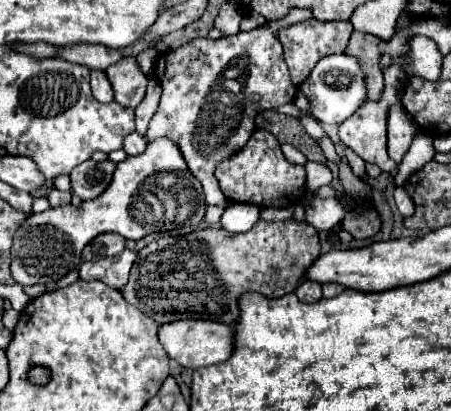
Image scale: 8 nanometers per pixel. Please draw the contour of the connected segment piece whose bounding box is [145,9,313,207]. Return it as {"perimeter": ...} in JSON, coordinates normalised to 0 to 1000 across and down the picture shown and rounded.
{"perimeter":[[[645,22],[627,46],[592,51],[561,75],[486,95],[441,90],[353,134],[344,182],[361,212],[361,236],[322,333],[330,343],[375,333],[397,353],[424,421],[446,440],[463,499],[503,499],[503,479],[472,426],[477,397],[512,382],[548,348],[574,270],[614,265],[654,241],[659,212],[641,192],[619,75],[681,46],[694,46],[690,22]]]}

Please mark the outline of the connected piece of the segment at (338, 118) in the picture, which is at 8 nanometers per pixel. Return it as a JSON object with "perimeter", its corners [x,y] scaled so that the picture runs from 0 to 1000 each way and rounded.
{"perimeter":[[[765,129],[712,144],[663,217],[690,246],[690,265],[685,265],[690,280],[725,304],[756,304],[814,246],[814,207],[800,153]]]}

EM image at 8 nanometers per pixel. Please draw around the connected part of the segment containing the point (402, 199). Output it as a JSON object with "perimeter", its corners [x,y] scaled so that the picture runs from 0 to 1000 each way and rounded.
{"perimeter":[[[880,455],[880,509],[894,528],[907,528],[916,523],[916,489],[898,474],[898,460],[894,455]]]}

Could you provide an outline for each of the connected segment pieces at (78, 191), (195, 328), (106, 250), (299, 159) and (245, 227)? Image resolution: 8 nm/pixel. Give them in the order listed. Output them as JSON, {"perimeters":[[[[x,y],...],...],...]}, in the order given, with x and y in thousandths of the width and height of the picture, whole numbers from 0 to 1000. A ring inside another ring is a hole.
{"perimeters":[[[[188,392],[157,416],[157,470],[184,489],[220,479],[246,445],[255,397],[237,392]]],[[[432,776],[361,791],[353,800],[353,830],[357,830],[361,849],[370,854],[375,873],[388,873],[397,888],[424,893],[424,898],[499,883],[512,869],[512,859],[521,854],[517,796],[503,796],[499,786],[459,786],[459,781],[432,781]]],[[[228,567],[188,596],[180,630],[202,635],[202,630],[251,625],[251,620],[264,620],[273,606],[277,606],[277,577],[259,567]]],[[[632,348],[632,353],[623,353],[623,363],[627,363],[627,377],[632,377],[645,397],[681,397],[676,377],[672,377],[663,363],[654,363],[650,353]]],[[[521,494],[512,504],[499,504],[499,518],[490,528],[490,547],[508,567],[543,567],[570,543],[574,513],[579,513],[574,499]]]]}

